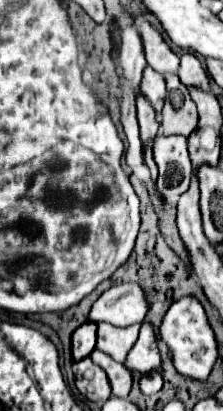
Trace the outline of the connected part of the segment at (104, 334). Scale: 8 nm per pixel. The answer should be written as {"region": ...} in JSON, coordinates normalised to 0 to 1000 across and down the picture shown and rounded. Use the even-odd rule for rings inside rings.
{"region":[[[448,783],[430,847],[493,861],[520,881],[565,881],[583,847],[619,827],[619,808],[628,808],[628,788],[529,798],[529,793],[493,793],[484,783]]]}

